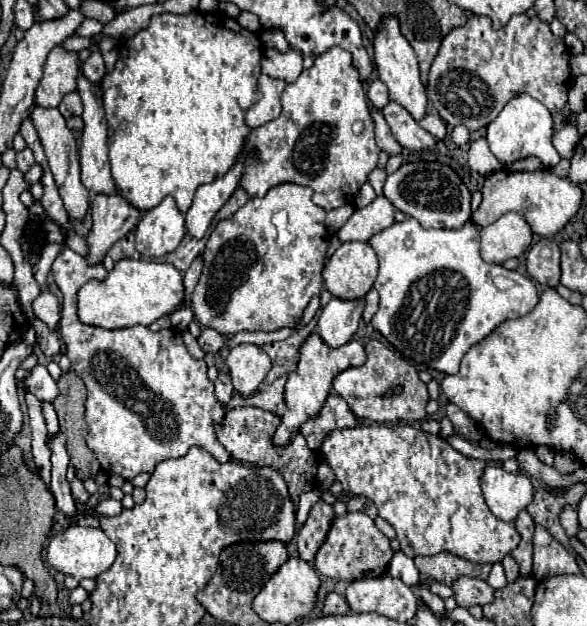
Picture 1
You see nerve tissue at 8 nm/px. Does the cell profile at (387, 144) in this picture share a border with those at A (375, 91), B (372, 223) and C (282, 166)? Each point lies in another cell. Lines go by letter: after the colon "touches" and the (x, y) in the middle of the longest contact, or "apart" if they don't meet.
A: touches (375, 107)
B: apart
C: touches (373, 129)

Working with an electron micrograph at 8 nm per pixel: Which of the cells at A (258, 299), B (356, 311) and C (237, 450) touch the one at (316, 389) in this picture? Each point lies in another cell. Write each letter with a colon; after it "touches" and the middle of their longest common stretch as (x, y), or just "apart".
A: apart
B: touches (329, 344)
C: touches (275, 431)

